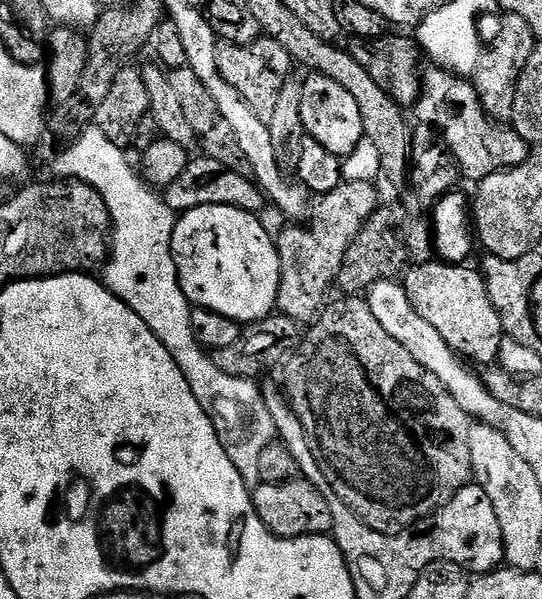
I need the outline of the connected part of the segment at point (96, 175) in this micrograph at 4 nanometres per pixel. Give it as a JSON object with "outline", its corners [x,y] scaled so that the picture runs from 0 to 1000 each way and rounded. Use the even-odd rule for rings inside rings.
{"outline":[[[177,209],[159,212],[129,239],[135,240],[100,269],[98,279],[107,285],[107,294],[113,299],[142,299],[148,306],[168,309],[179,317],[183,329],[190,329],[190,336],[197,342],[205,374],[205,411],[190,441],[194,477],[268,538],[271,549],[279,549],[279,556],[286,556],[286,563],[293,563],[293,569],[304,578],[308,589],[315,589],[323,609],[330,609],[338,629],[345,629],[345,643],[352,643],[352,656],[360,656],[367,676],[382,681],[386,698],[399,706],[402,721],[408,725],[411,750],[419,750],[419,763],[426,763],[434,783],[441,783],[441,796],[448,796],[448,803],[463,816],[472,813],[482,805],[478,763],[485,758],[485,750],[493,750],[493,743],[506,738],[507,733],[504,691],[496,688],[496,679],[489,673],[483,648],[474,648],[476,641],[469,634],[435,633],[411,623],[411,616],[400,613],[399,604],[387,598],[378,581],[360,563],[352,543],[358,514],[334,481],[315,416],[319,379],[327,372],[328,361],[304,341],[303,331],[255,290],[247,274],[244,279],[231,267],[229,255],[216,247],[221,244],[210,234],[196,229],[185,212]]]}

